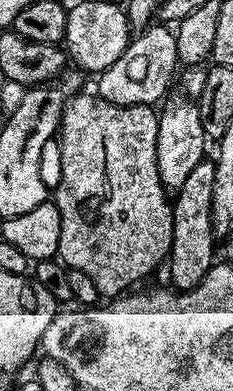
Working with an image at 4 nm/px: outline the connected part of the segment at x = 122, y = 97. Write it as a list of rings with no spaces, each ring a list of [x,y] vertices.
[[[154,23],[140,30],[130,40],[123,55],[107,67],[96,78],[95,92],[98,97],[107,99],[116,105],[151,105],[164,102],[170,92],[169,84],[174,84],[179,73],[177,59],[177,35],[168,24]]]

